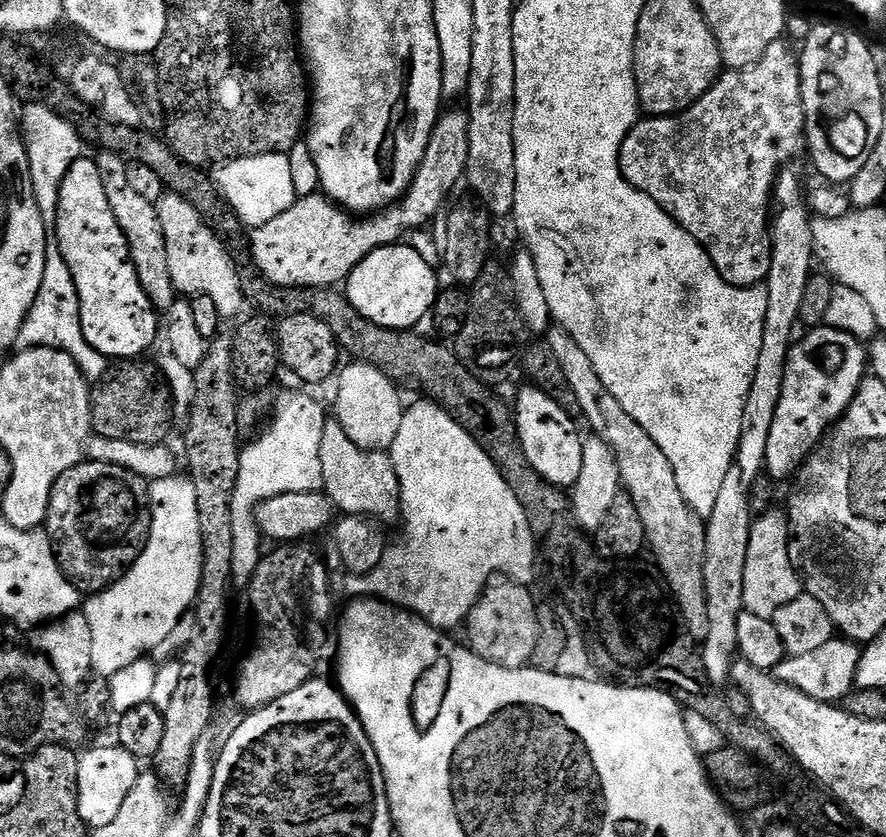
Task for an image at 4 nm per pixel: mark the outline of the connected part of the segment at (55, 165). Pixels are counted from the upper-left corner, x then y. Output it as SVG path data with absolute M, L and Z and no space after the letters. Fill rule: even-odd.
M24 104L22 119L18 127L22 133L24 149L28 151L28 169L32 179L34 198L38 204L44 227L52 230L56 226L56 203L60 184L75 160L81 159L82 136L75 124L41 104Z

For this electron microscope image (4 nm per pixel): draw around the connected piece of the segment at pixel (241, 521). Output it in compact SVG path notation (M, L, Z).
M286 390L280 393L274 404L276 410L272 418L272 424L268 431L260 435L254 442L248 443L241 449L239 458L238 481L235 483L234 494L231 496L231 525L233 527L234 553L231 562L233 585L246 588L250 578L262 555L260 549L263 537L256 522L254 513L257 505L286 493L319 492L323 489L321 444L322 434L328 421L327 414L321 404L310 395L296 390Z

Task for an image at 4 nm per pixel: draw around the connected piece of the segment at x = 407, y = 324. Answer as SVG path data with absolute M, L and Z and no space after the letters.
M407 243L387 244L371 252L349 274L346 295L348 301L372 324L412 330L423 316L425 319L432 311L432 304L438 295L436 273L438 276L437 269L424 262L422 256Z

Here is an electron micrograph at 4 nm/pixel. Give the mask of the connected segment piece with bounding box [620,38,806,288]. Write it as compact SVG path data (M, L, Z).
M787 39L775 40L762 54L758 63L743 70L728 70L717 79L701 100L696 100L685 112L678 112L675 116L657 116L655 118L641 119L630 130L630 134L622 142L620 147L620 173L631 188L637 188L642 194L654 198L658 206L664 212L670 213L676 221L685 228L691 236L708 251L708 257L712 265L718 270L718 274L728 284L736 288L756 286L768 275L768 267L772 261L772 241L770 239L770 197L774 192L777 176L780 175L784 164L791 156L796 156L805 147L805 114L803 108L803 96L800 89L800 62L797 53L792 53L792 48L787 44Z

